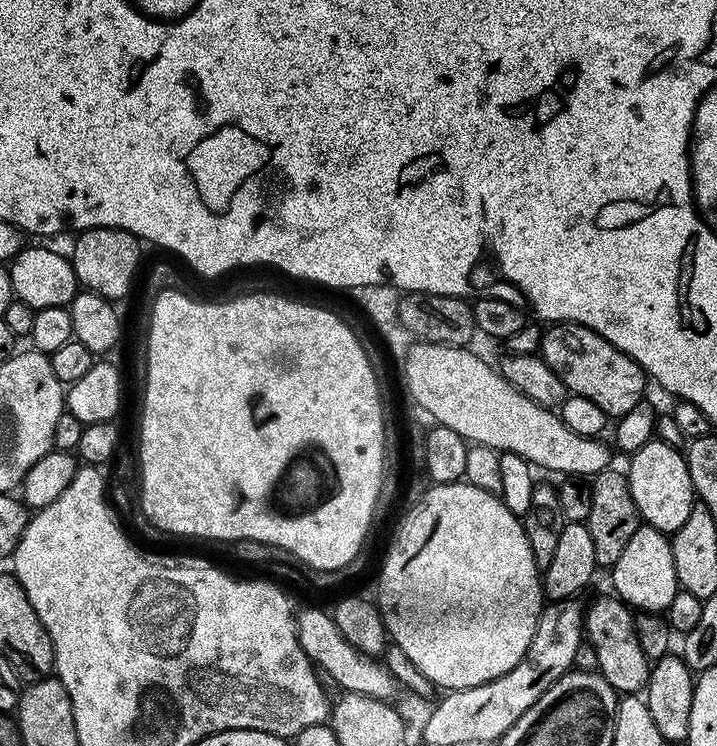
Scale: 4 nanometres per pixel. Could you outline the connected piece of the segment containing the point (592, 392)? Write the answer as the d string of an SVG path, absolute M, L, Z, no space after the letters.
M565 323L549 328L543 333L538 352L550 370L562 378L571 395L590 398L590 402L602 406L610 418L622 418L630 414L630 410L634 410L634 406L645 399L646 373L638 362L634 362L634 358L622 354L622 350L606 342L606 338L602 338L594 329L581 324Z

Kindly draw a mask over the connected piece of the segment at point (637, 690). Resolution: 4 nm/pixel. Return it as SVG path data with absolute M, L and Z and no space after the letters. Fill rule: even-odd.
M612 594L602 597L585 615L584 631L597 654L595 667L614 691L618 694L640 694L647 689L652 664L642 650L642 642L638 642L636 616L629 605Z

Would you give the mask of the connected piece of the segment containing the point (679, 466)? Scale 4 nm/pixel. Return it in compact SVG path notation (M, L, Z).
M653 438L646 446L631 453L632 460L626 467L630 494L640 511L641 521L647 527L657 528L660 532L671 534L677 532L690 518L690 510L694 503L692 479L685 453L679 447L665 444L659 438Z

